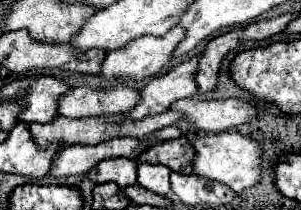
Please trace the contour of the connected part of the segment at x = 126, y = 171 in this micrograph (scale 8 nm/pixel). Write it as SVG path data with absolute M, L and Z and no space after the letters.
M115 157L115 159L105 159L101 163L97 163L87 177L93 183L107 183L113 181L119 187L129 187L137 181L137 163L133 159L125 159L125 157Z

